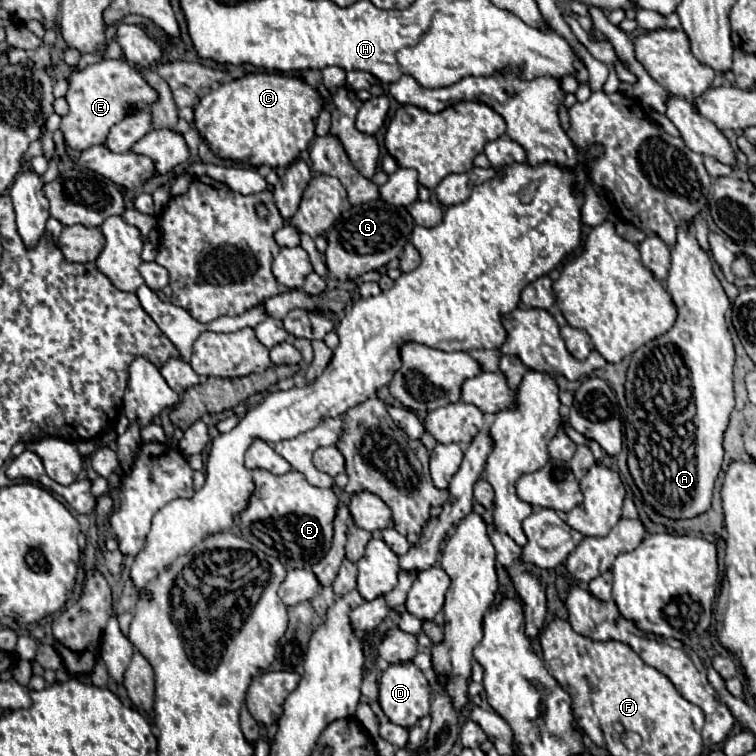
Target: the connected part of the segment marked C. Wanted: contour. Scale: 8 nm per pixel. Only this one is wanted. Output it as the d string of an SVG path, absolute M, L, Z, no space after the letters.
M250 74L220 88L212 90L208 96L200 100L194 108L194 126L200 136L208 142L210 150L224 160L244 162L254 168L266 164L272 168L290 166L294 160L300 158L300 152L308 148L308 142L314 138L316 118L324 106L322 96L316 88L308 86L304 80L296 76L282 76L282 74Z

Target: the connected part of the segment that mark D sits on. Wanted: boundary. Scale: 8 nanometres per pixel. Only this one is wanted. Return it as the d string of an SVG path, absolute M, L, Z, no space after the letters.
M412 662L404 664L392 664L388 670L382 672L380 676L380 708L388 716L390 722L404 726L404 728L414 728L416 722L430 712L430 684L422 670L418 670Z

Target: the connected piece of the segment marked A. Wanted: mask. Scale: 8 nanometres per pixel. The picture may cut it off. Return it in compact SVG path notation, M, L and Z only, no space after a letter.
M678 230L678 244L672 248L672 268L666 280L666 290L678 310L678 318L666 334L636 350L630 360L626 374L626 400L630 416L624 434L628 446L628 470L642 492L644 502L664 518L686 520L704 514L712 506L714 484L724 460L722 440L728 428L730 412L734 410L734 346L726 328L726 310L730 308L730 302L714 276L710 256L698 246L690 230Z

